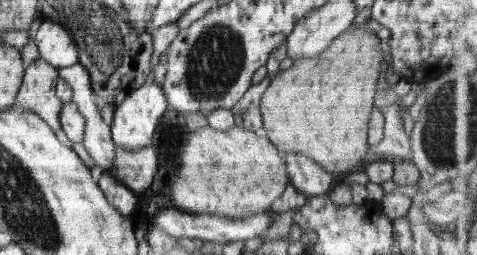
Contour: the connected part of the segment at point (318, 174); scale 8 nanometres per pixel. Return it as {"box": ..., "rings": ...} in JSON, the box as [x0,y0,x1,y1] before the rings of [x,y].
{"box":[287,156,334,197],"rings":[[[288,156],[287,173],[290,182],[308,197],[325,196],[334,186],[331,173],[326,172],[320,164],[304,156]]]}

